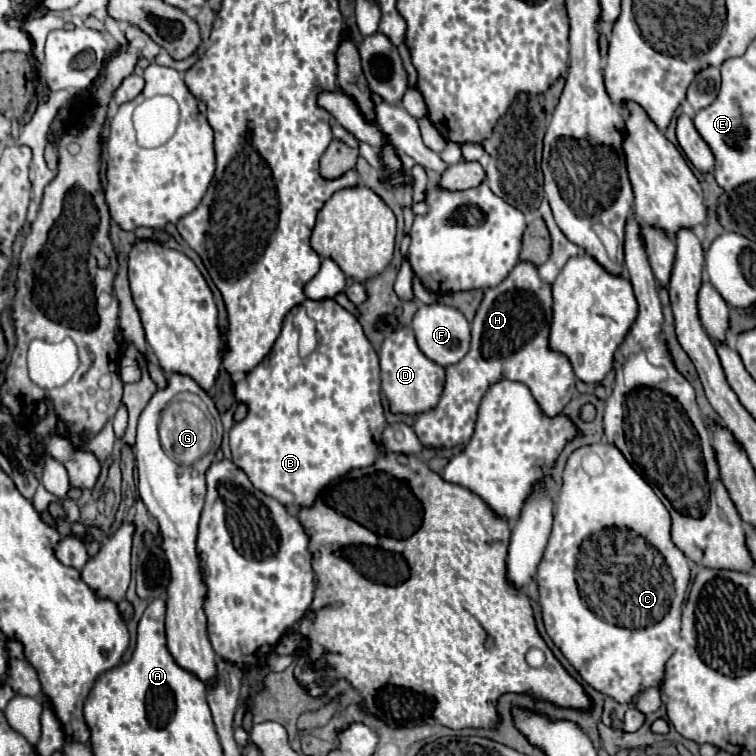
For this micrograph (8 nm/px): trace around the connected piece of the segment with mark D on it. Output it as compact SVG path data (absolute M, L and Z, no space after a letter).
M401 327L393 331L383 341L379 359L381 359L381 389L389 401L391 413L419 415L437 405L443 391L443 383L445 383L445 369L423 355L423 351L417 347L417 341L411 329Z

